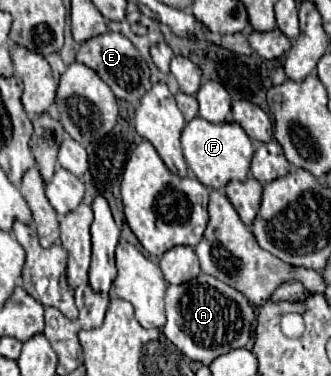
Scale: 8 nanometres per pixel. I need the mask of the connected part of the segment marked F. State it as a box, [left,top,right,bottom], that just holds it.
[181,117,253,189]

